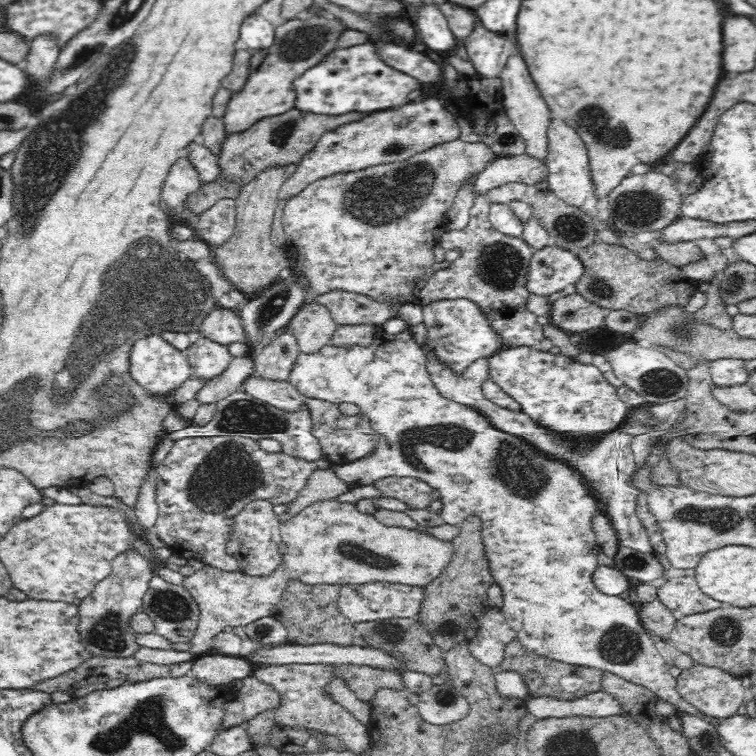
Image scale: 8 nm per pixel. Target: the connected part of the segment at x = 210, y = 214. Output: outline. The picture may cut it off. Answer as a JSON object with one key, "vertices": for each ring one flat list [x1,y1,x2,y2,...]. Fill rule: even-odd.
{"vertices":[[218,199,214,206,193,221,196,237,210,246,223,245,233,235,237,221,236,207,234,199]]}

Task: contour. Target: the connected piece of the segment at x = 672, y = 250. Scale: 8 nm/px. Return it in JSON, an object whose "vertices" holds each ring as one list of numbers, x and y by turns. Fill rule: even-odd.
{"vertices":[[654,239,650,245,655,248,660,259,678,268,705,259,705,254,700,250,696,241,664,243]]}

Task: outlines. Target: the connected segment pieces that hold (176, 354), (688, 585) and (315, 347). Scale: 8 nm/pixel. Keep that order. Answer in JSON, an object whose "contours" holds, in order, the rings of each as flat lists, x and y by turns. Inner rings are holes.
{"contours":[[[148,335,134,343,129,354,130,376,152,396,170,400,173,392,190,378,206,382,222,374,233,356,228,347,206,337,195,337,192,344,183,352,174,348,165,338]],[[688,576,667,580,666,584,658,589,658,601,672,610,677,619,722,606,722,603,701,592,695,577]],[[315,300,312,304,304,304,290,321,288,331,298,341,302,353,316,353,323,346,331,344,337,322,330,311]]]}

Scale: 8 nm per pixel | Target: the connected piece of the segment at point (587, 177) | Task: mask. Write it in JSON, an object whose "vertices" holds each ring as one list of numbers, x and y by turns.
{"vertices":[[552,119,547,130,547,150,549,153,545,158,548,167,546,180,550,185,550,191,570,206,577,206,580,210,596,217,598,197,596,197,590,172,588,149,580,135,574,130,574,127,566,125,566,122,561,119]]}

